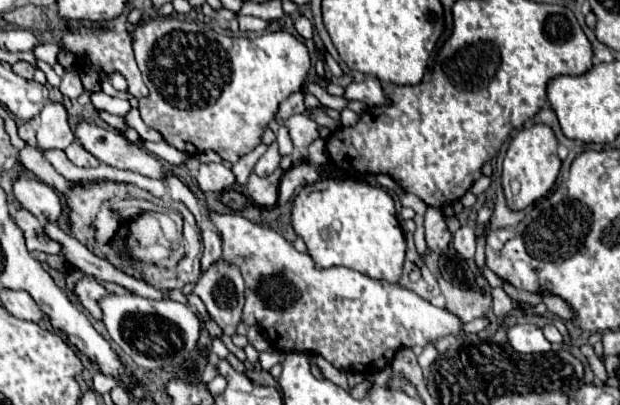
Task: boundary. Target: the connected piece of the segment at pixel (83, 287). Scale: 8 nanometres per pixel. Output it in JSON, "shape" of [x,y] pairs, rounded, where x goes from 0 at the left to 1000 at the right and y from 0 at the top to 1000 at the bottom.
{"shape":[[[134,684],[131,694],[124,694],[121,704],[121,728],[127,733],[131,753],[153,783],[153,788],[163,788],[163,763],[160,763],[160,743],[176,728],[176,719],[169,709],[163,709],[156,699],[156,689],[150,684]]]}

